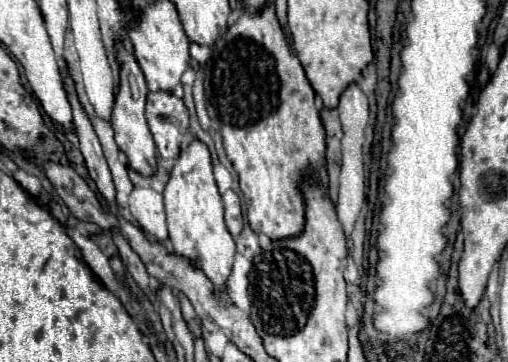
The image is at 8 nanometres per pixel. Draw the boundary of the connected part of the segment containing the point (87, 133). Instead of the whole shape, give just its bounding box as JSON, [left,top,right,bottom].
[63,65,115,205]

